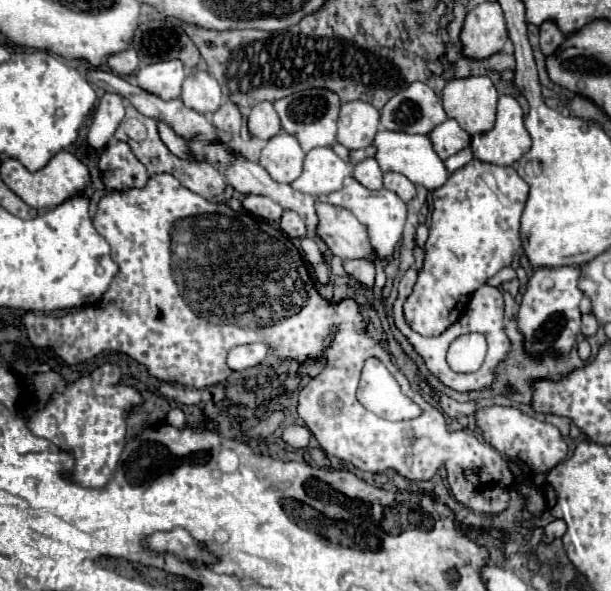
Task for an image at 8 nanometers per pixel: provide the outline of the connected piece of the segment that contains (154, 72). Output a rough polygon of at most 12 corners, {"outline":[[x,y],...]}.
{"outline":[[179,59],[139,69],[137,85],[159,97],[181,95],[185,65]]}

